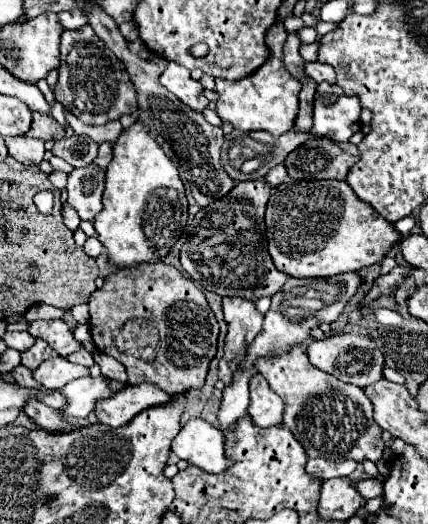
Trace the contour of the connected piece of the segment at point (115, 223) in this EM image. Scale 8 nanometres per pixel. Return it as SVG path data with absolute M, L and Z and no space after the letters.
M139 123L125 129L113 145L113 161L107 167L107 179L105 179L103 211L93 219L93 223L97 239L107 249L105 253L109 257L109 263L121 269L137 267L141 263L161 261L179 241L183 227L187 225L187 197L179 171L171 163L171 159L163 153L163 149L157 145L157 141L149 137L149 133Z

